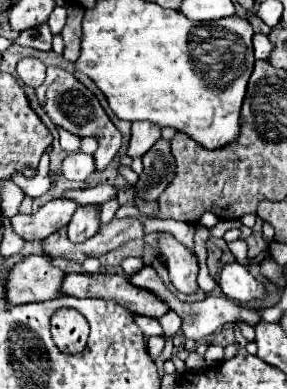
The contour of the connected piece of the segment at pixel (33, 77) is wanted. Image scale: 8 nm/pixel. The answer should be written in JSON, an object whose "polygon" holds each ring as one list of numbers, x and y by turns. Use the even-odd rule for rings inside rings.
{"polygon":[[25,57,17,63,17,75,25,85,37,89,45,81,45,65,37,57]]}

